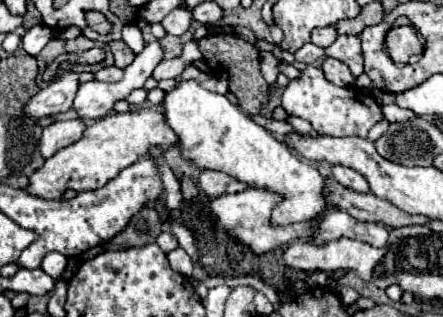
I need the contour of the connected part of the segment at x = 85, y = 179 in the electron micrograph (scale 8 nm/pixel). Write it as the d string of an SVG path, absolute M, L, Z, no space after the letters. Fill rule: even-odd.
M146 108L126 114L104 116L96 124L88 126L78 142L58 150L52 158L48 158L44 166L30 176L30 184L26 186L26 192L46 200L60 200L66 190L76 190L76 192L98 190L108 180L118 176L118 172L124 170L126 166L134 164L142 156L150 156L148 148L154 144L160 150L168 146L176 146L176 134L166 124L166 118L164 114L160 114L160 110Z

